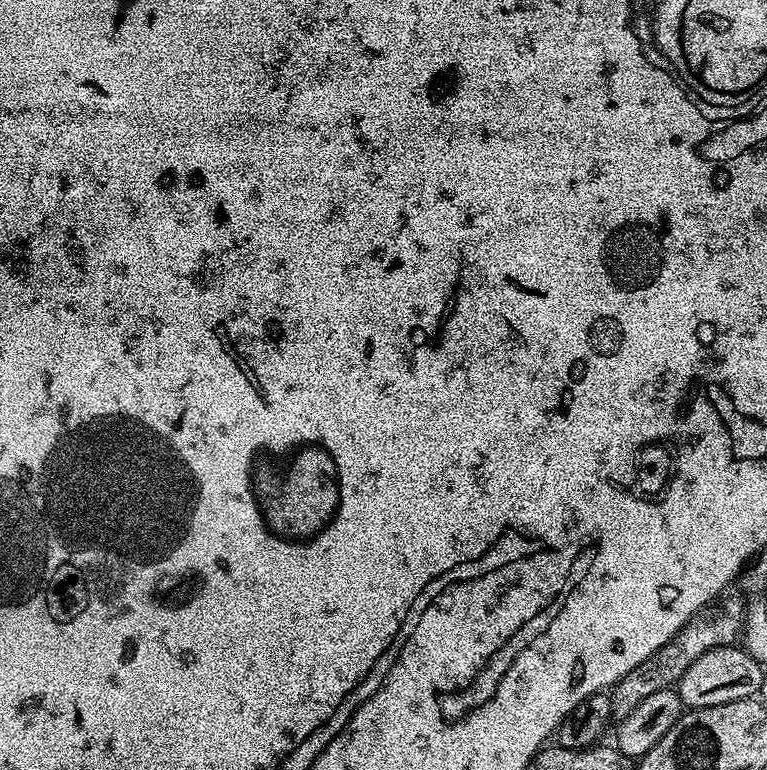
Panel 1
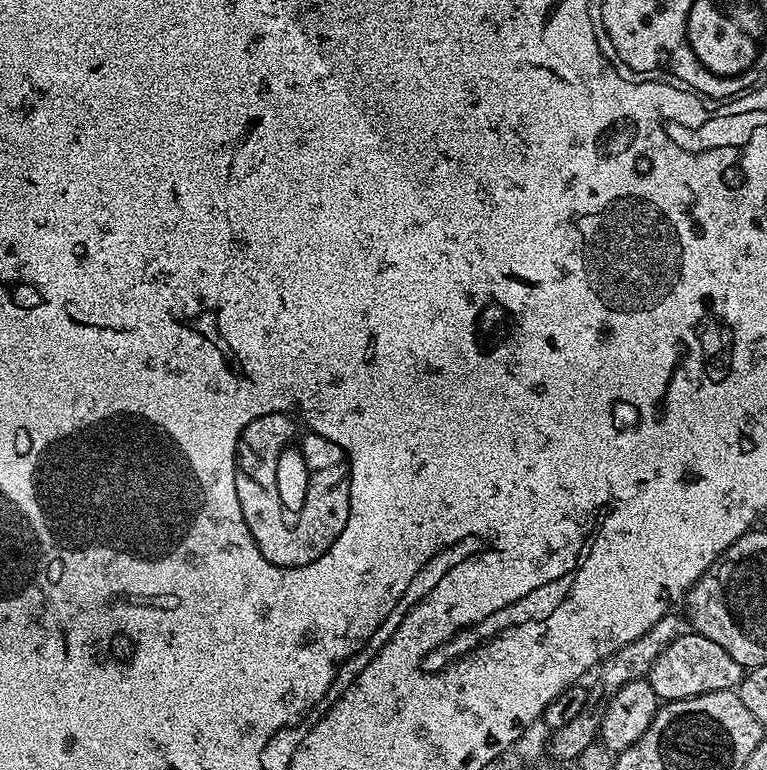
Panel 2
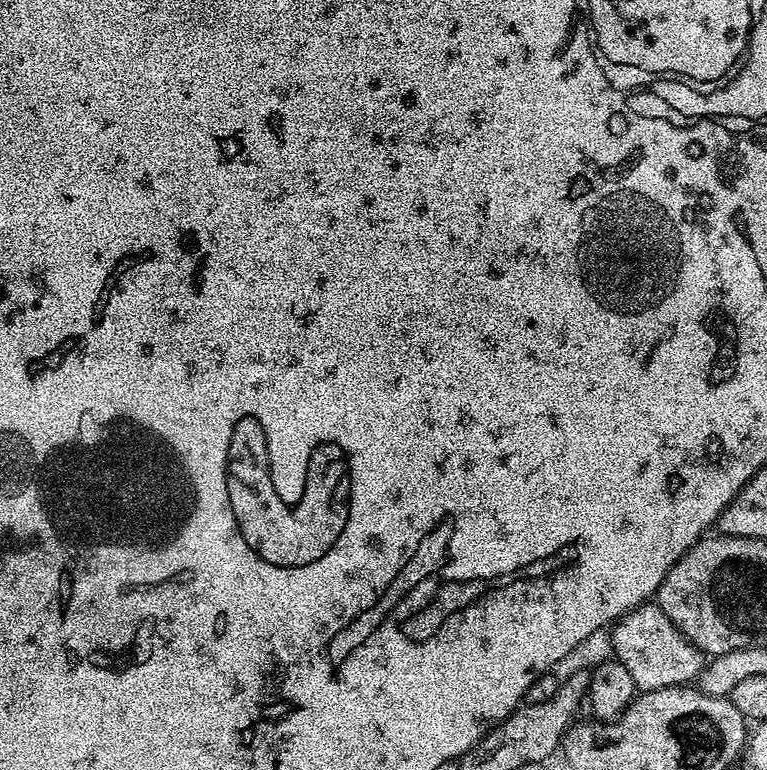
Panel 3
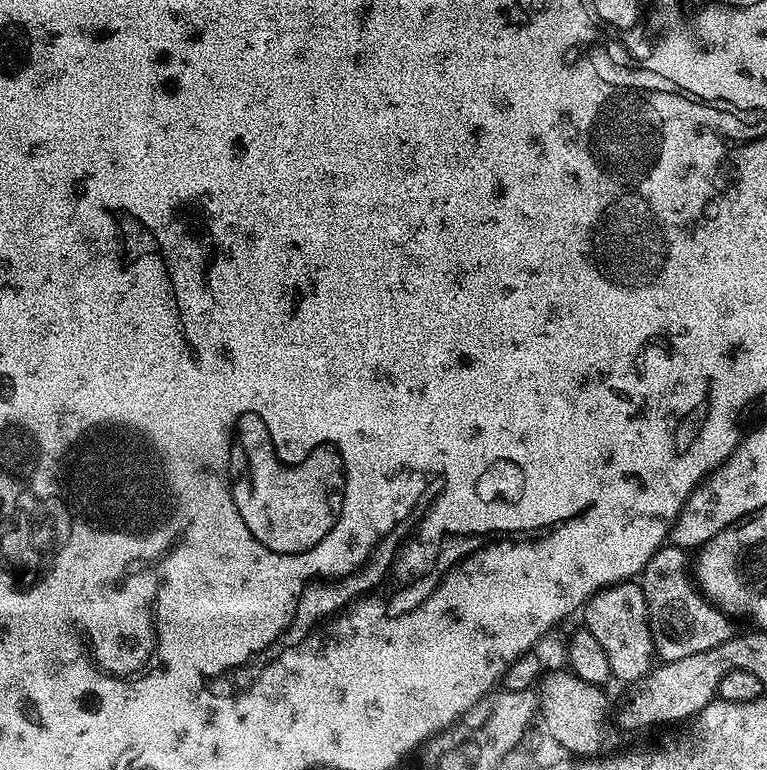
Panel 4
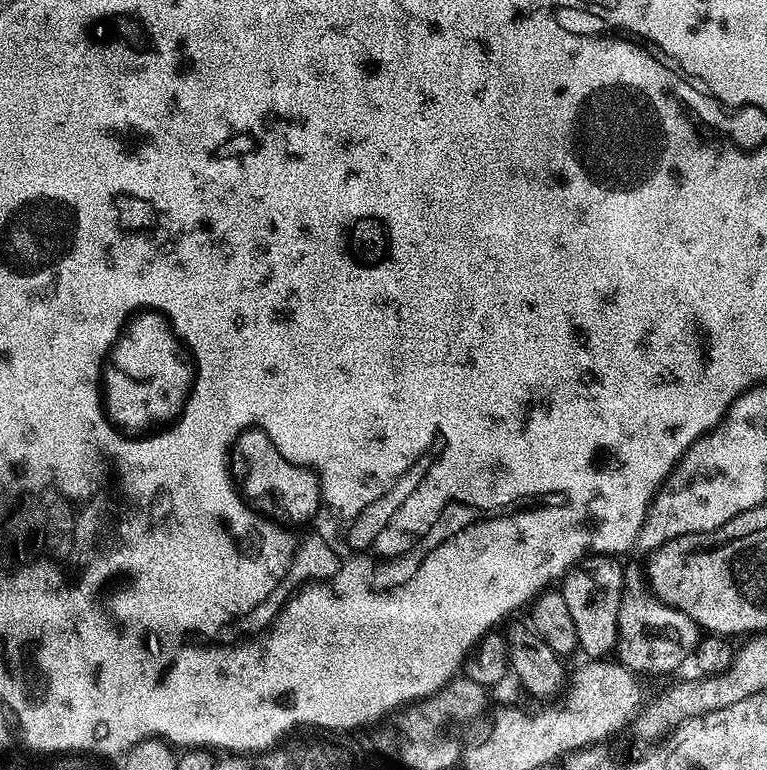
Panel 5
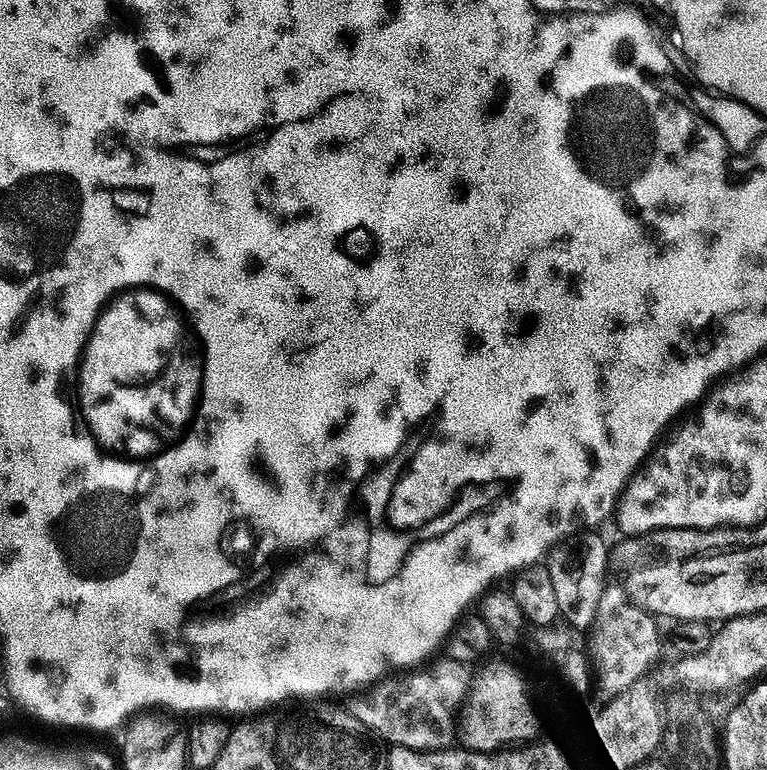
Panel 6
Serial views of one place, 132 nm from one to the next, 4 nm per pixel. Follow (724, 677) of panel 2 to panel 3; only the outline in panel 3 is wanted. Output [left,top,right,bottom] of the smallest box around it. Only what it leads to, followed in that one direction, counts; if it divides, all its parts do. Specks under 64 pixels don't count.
[611,602,704,692]

